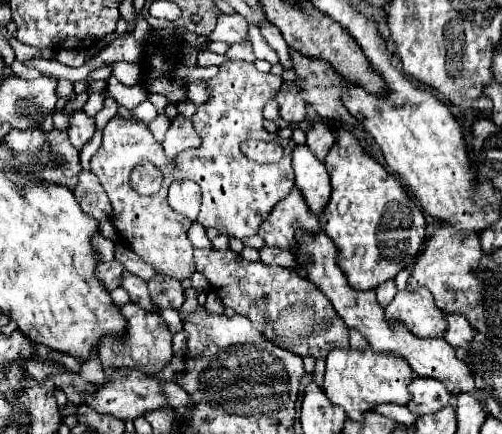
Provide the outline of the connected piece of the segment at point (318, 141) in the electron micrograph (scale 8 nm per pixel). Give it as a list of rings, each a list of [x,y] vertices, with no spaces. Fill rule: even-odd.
[[[310,120],[310,130],[306,132],[306,144],[312,148],[316,158],[324,160],[328,150],[332,148],[334,140],[336,140],[336,134],[330,130],[328,124],[324,124],[320,120]]]

